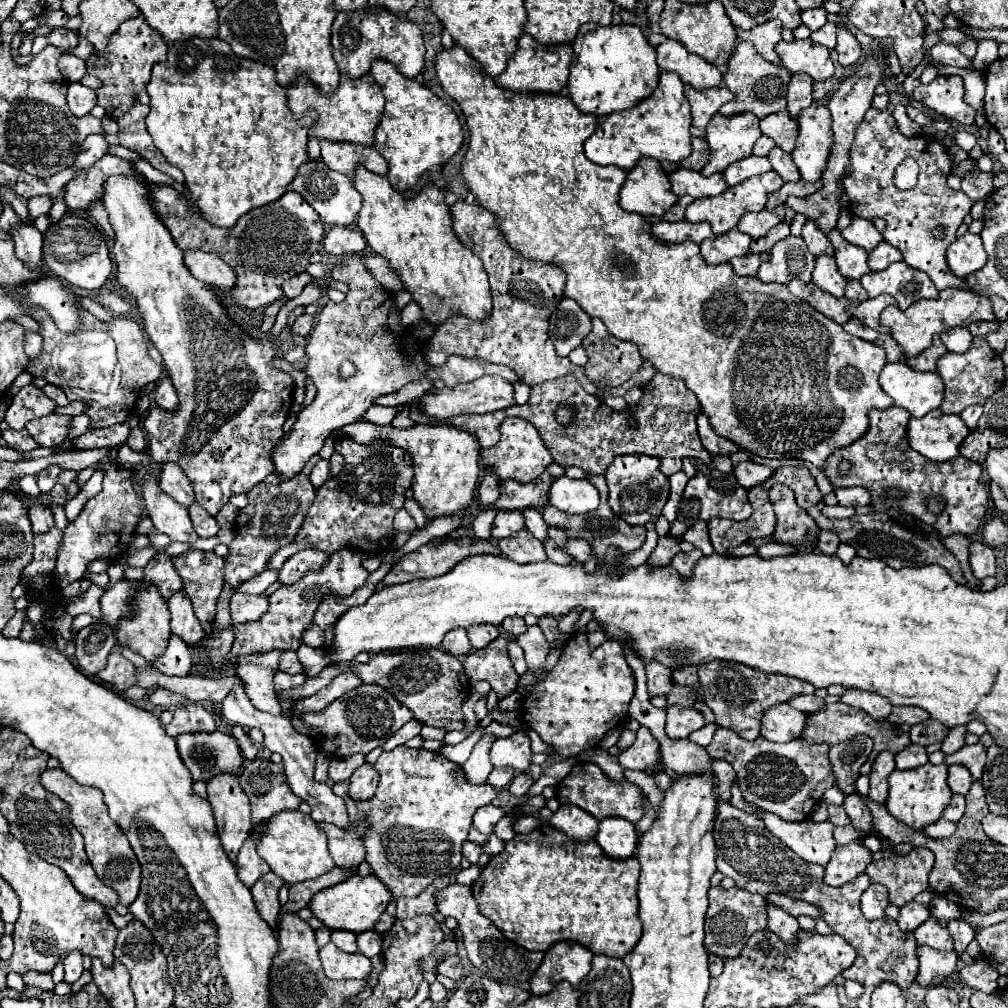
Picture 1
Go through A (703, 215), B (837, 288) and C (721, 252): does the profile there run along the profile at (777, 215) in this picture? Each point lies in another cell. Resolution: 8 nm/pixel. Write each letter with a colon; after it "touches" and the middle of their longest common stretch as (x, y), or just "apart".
A: touches (746, 213)
B: apart
C: touches (744, 233)

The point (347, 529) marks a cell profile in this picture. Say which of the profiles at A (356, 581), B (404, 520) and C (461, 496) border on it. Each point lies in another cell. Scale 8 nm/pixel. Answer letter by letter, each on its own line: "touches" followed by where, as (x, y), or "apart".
A: touches (348, 548)
B: touches (393, 519)
C: touches (385, 442)

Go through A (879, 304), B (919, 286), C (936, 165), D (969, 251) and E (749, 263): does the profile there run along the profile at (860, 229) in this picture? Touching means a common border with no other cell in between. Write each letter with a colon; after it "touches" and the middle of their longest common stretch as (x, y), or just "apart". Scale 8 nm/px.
A: apart
B: apart
C: touches (862, 216)
D: apart
E: apart

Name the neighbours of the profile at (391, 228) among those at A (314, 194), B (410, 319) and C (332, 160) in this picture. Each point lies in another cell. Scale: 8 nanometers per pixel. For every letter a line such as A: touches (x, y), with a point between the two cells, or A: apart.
A: touches (361, 200)
B: touches (420, 308)
C: touches (369, 171)

